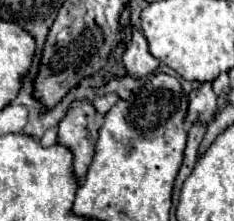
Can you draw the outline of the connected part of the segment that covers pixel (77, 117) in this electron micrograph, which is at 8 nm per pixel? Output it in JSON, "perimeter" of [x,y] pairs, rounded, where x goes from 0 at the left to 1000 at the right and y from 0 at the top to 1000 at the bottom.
{"perimeter":[[[372,457],[312,466],[244,575],[244,647],[312,692],[312,792],[355,819],[397,729],[397,665],[415,638],[406,493]]]}

